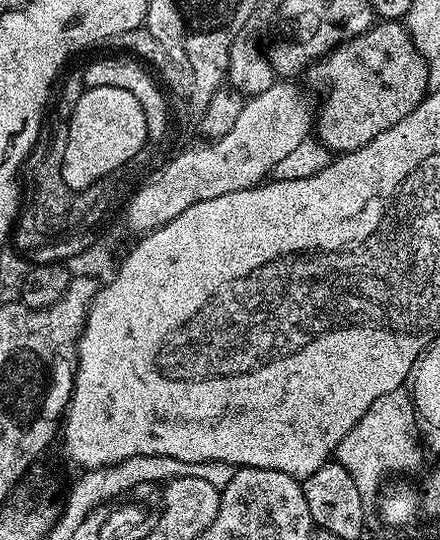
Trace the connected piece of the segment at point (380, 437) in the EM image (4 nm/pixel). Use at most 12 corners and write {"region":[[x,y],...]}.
{"region":[[383,393],[339,441],[366,509],[421,463],[412,394]]}

